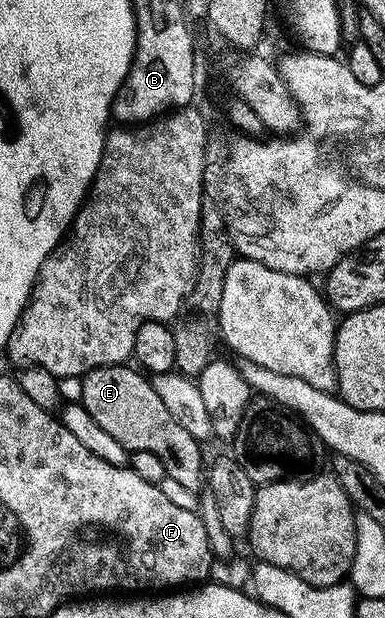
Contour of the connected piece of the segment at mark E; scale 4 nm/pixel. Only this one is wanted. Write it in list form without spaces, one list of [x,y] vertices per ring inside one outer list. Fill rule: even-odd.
[[[133,366],[115,368],[97,368],[88,372],[82,379],[83,398],[87,414],[119,442],[131,454],[146,452],[155,454],[159,462],[163,462],[163,470],[168,479],[180,482],[186,490],[200,493],[207,484],[207,460],[201,453],[202,445],[179,422],[175,422],[171,410],[163,406],[163,398],[159,398],[153,389],[152,379],[142,374]],[[141,375],[141,376],[140,376]],[[202,487],[202,489],[201,489]]]

